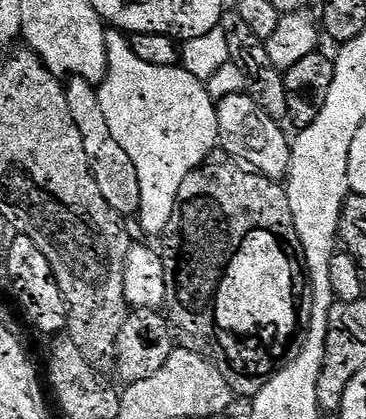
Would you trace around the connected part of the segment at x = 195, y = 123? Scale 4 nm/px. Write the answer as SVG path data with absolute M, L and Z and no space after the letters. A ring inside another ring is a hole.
M107 30L106 55L108 73L98 86L102 112L106 114L106 123L114 139L118 139L122 151L130 155L134 171L138 171L140 225L150 236L159 238L170 223L170 215L174 215L174 203L178 199L178 191L182 191L182 183L186 183L186 175L203 165L217 148L220 136L216 104L208 94L207 84L190 75L190 71L177 66L158 67L138 59L131 50L129 38L121 30Z

